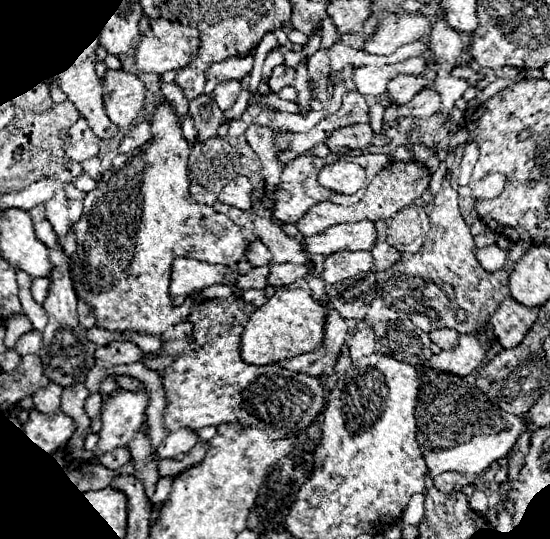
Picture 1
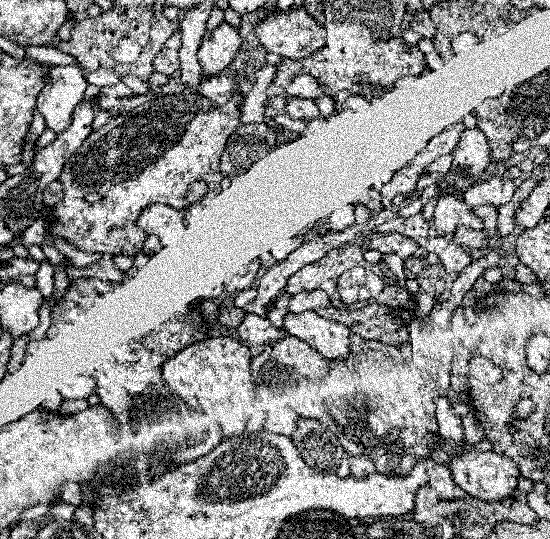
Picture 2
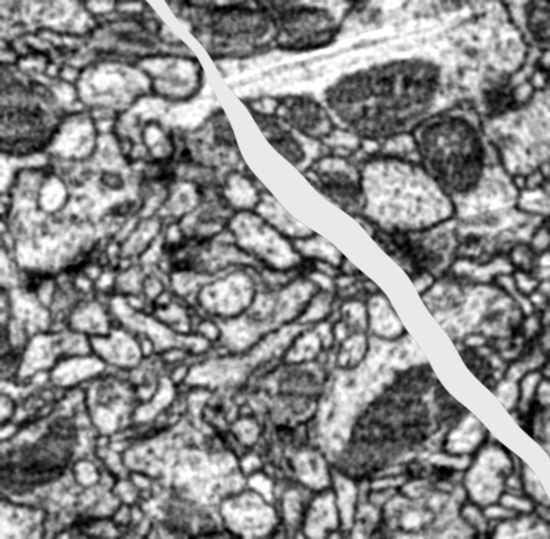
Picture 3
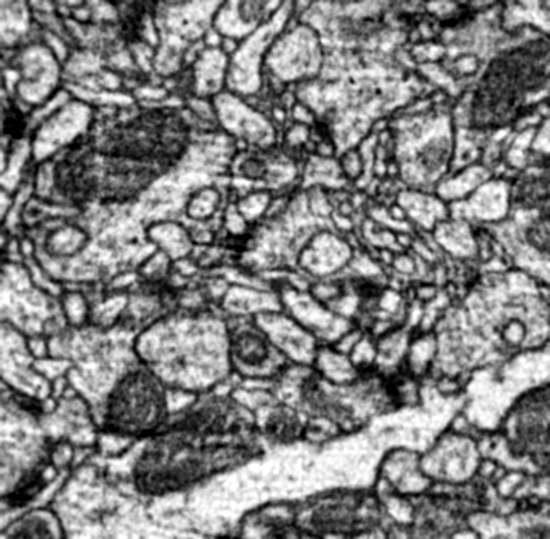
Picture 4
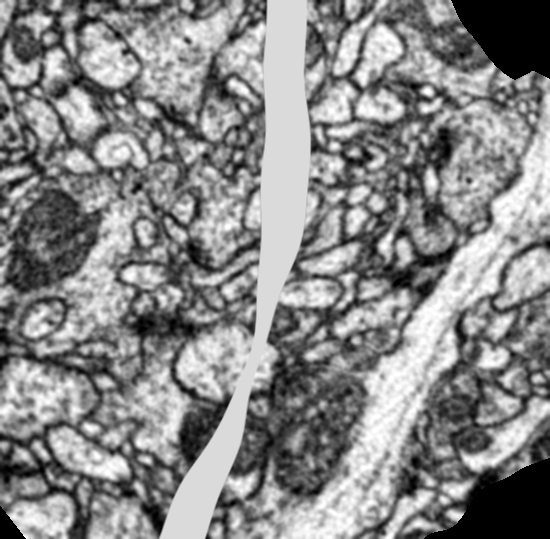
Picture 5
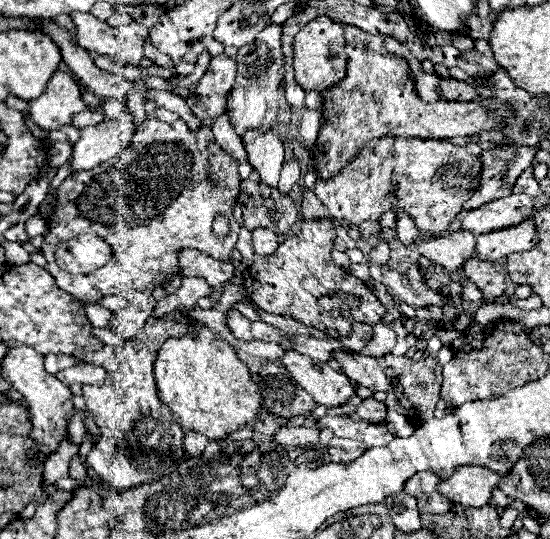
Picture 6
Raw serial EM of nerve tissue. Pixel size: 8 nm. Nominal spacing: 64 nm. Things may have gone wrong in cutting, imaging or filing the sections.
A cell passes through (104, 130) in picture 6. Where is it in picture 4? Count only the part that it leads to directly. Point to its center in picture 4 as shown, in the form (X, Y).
(58, 132)

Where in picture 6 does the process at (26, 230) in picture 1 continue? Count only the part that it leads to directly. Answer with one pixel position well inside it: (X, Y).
(61, 102)

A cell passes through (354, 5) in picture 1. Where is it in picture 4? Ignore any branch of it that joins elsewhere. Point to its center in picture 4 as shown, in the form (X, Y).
(423, 146)

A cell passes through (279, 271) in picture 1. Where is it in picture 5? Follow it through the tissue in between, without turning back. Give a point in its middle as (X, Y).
(239, 286)

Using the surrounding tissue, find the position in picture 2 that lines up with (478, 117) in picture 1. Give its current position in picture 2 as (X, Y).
(491, 304)

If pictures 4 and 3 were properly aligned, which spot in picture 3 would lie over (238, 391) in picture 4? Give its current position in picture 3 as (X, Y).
(346, 143)

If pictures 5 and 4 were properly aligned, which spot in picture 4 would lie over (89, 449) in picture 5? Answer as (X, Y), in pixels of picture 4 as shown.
(22, 366)

